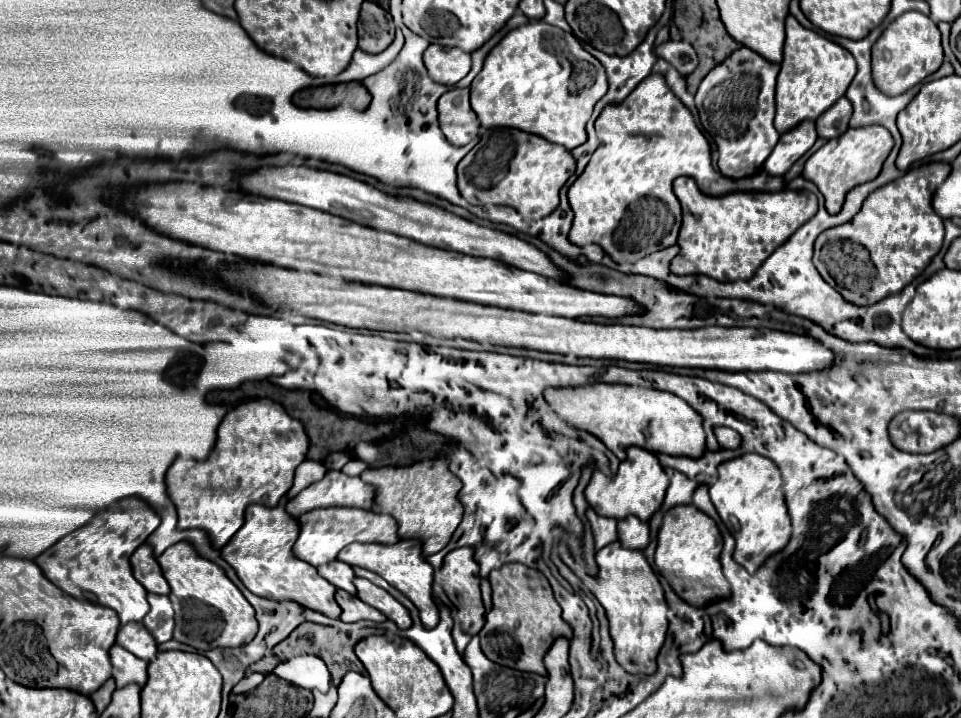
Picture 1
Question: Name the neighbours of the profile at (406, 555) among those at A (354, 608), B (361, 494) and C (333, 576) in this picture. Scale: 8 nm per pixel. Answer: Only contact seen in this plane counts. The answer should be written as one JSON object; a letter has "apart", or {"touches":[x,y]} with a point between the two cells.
{"A":"apart","B":"apart","C":{"touches":[344,562]}}

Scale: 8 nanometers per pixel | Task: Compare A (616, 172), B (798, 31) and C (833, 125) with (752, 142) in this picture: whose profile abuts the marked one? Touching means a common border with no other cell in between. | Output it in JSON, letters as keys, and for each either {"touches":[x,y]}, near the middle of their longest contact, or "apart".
{"A":{"touches":[725,175]},"B":{"touches":[775,100]},"C":"apart"}

